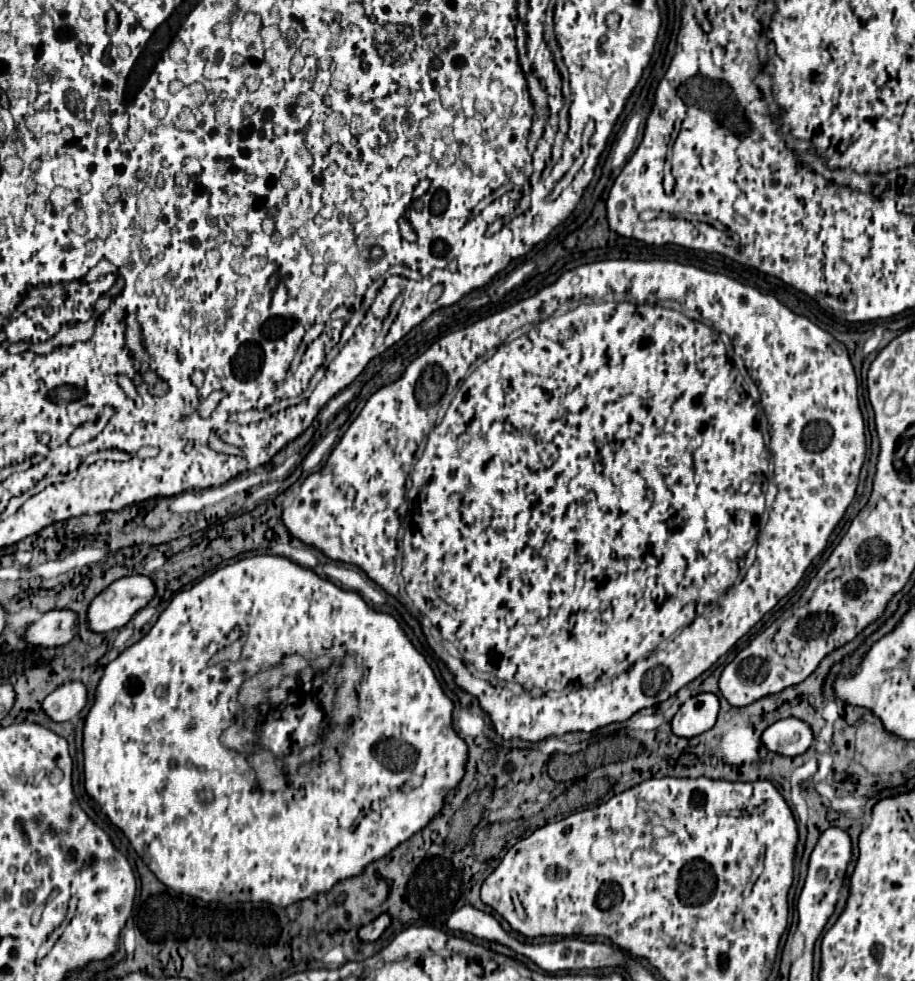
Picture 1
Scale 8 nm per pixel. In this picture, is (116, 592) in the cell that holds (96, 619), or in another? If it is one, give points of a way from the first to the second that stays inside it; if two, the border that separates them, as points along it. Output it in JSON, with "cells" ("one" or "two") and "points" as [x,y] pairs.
{"cells":"one","points":[[114,608]]}

